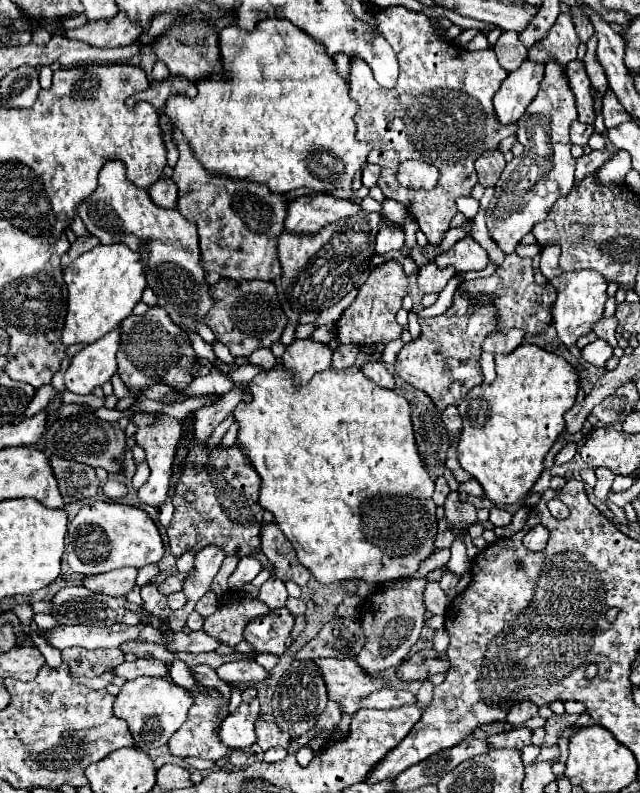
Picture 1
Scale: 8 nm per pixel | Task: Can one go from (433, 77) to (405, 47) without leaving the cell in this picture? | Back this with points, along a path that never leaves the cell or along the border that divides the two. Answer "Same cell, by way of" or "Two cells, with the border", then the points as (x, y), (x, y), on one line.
Same cell, by way of (431, 81)

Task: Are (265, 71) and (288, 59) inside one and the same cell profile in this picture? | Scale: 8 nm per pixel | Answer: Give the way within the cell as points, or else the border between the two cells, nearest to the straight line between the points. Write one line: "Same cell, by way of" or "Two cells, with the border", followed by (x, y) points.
Same cell, by way of (277, 69)

